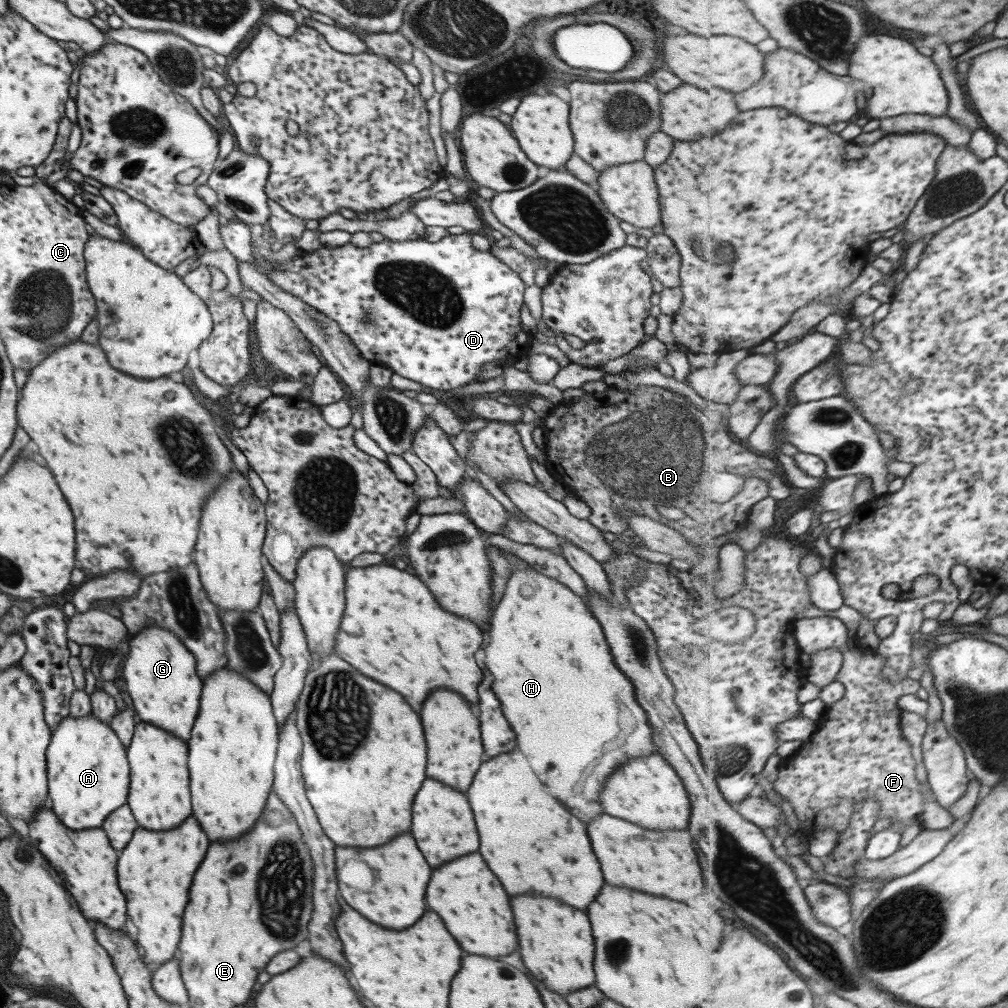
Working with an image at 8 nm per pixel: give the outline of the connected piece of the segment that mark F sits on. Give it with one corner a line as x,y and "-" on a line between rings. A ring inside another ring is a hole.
829,616
801,618
796,622
796,638
798,644
800,645
801,652
807,653
808,655
811,652
825,650
829,647
837,647
843,651
843,666
839,671
839,674
837,674
836,680
845,684
846,692
845,696
843,696
837,704
833,704
828,707
823,715
823,718
819,720
819,729
809,739
804,741
803,746
797,750
796,754
791,758
790,763
787,763
779,768
777,779
773,782
773,788
775,788
783,799
789,801
789,804
793,805
793,811
795,811
795,815
799,817
799,821
803,823
803,827
812,833
817,831
817,829
821,826
833,827
837,829
839,834
843,833
843,830
847,829
847,827
849,827
849,823
852,822
853,814
856,814
856,804
865,799
873,799
873,797
881,803
879,818
890,818
892,826
897,828
897,831
901,831
902,833
902,831
907,828
907,825
911,823
919,824
921,825
921,829
925,830
925,827
922,826
924,824
922,821
924,795
922,793
921,784
919,784
919,780
917,780
917,772
915,772
917,762
915,762
915,758
911,756
911,744
903,738
903,732
901,732
901,726
899,726
899,716
901,716
901,710
899,710
899,706
897,706
897,700
899,700
899,697
906,694
917,694
917,690
921,690
921,682
919,682
919,679
913,680
913,678
905,678
905,680
901,680
901,682
893,684
893,680
889,680
889,678
884,674
885,658
883,658
883,656
873,656
871,652
853,652
853,650
849,648
849,629
847,629
847,624
839,620
839,618

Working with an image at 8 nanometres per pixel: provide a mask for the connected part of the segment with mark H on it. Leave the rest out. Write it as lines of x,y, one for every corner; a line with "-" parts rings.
531,566
511,572
500,601
491,613
483,666
493,676
491,688
503,718
515,734
515,748
525,756
541,786
547,788
545,792
561,800
586,826
591,818
604,813
599,792
609,772
625,764
625,760
653,754
655,747
645,711
635,700
633,684
613,661
601,625
579,596
546,577

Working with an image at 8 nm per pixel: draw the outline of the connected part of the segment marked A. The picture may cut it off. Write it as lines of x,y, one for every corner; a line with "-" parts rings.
92,713
83,718
65,716
51,733
46,746
46,778
49,807
69,830
100,828
104,818
126,804
129,764
126,749
107,724

